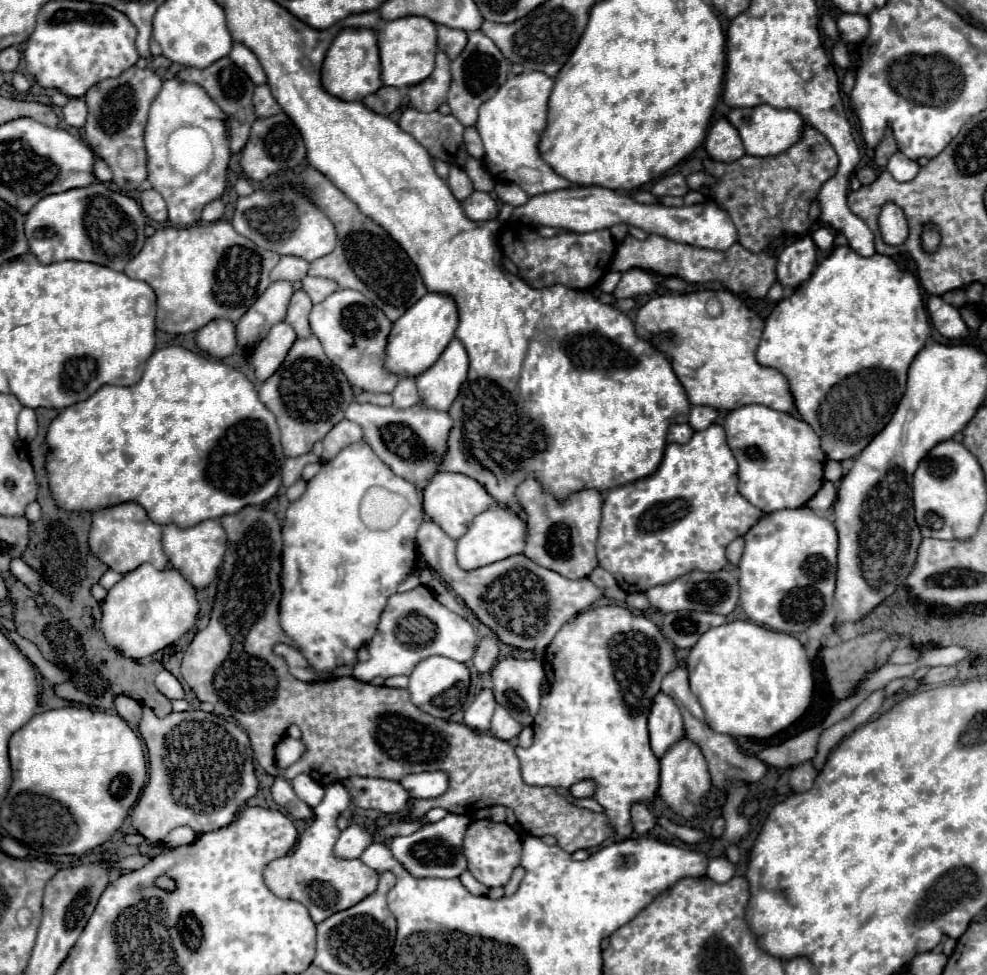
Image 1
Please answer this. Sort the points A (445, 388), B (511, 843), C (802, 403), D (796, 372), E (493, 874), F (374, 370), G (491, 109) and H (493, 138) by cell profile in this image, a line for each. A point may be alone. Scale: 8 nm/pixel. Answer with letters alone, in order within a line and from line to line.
A
B E
C D
F
G H

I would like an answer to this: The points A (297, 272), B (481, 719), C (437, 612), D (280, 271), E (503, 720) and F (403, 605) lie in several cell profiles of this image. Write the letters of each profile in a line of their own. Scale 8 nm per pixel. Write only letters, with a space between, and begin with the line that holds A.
A D
B
C F
E

